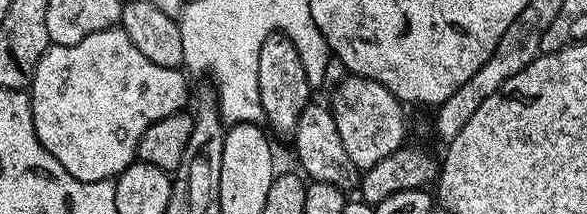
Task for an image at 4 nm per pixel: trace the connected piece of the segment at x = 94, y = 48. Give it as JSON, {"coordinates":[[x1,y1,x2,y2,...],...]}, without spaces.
{"coordinates":[[123,29,99,31,69,47,49,46,48,50,44,52,44,56,36,62,36,71,32,75,30,84,32,120,34,121,36,136,40,138,40,143,48,150,48,154,53,155,74,178,82,180,83,183,102,183,115,180,137,158,140,142,146,133,146,129,158,121,162,121,168,115,177,114,183,108,180,106,188,99,188,83,184,80,182,72,183,70,175,67,158,65,147,59,142,53,138,53,138,49,132,44,130,37]]}

